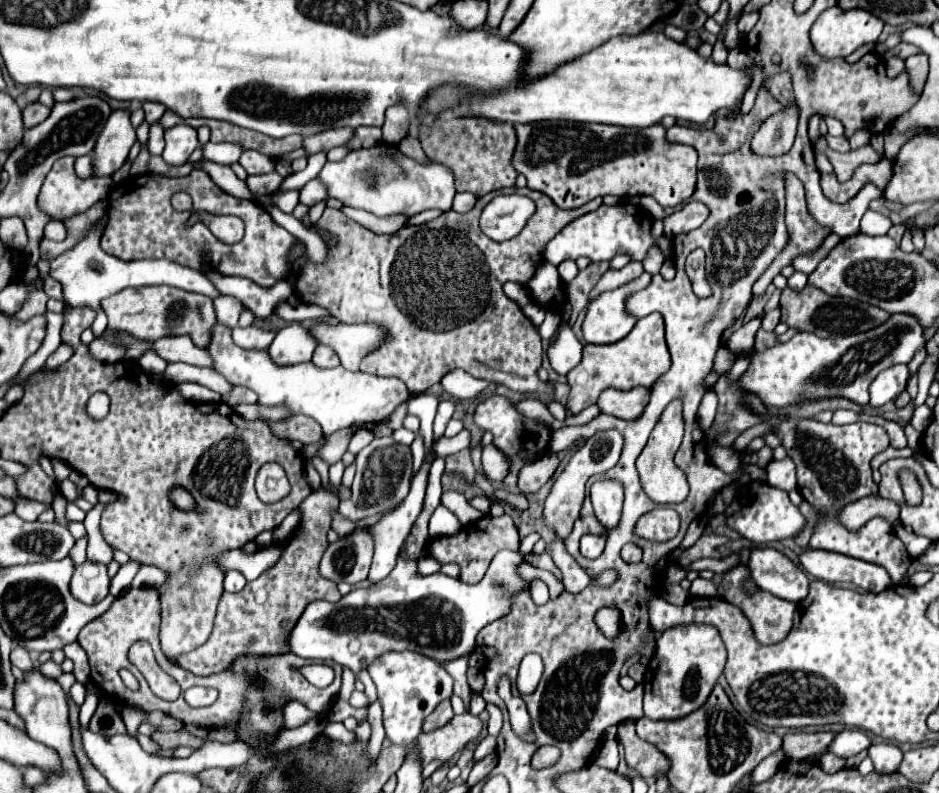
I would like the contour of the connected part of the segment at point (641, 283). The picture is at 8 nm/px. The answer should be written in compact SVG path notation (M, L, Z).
M643 273L637 281L607 291L591 301L583 321L583 339L593 345L611 345L627 337L637 323L637 317L627 311L627 299L649 283L651 275Z

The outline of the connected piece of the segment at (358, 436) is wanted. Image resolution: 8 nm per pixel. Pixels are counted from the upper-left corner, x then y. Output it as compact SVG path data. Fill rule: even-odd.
M359 429L353 437L351 437L351 443L349 443L349 451L351 453L359 453L365 445L369 445L369 441L373 441L373 433L369 429Z

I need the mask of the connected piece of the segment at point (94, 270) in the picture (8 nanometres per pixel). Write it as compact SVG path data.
M93 221L91 227L85 231L85 235L79 239L79 245L71 251L61 253L51 261L51 277L61 283L63 297L67 305L71 307L91 307L97 312L91 329L97 339L107 327L107 316L101 309L101 299L111 297L127 287L145 287L145 285L173 285L185 291L201 293L211 299L219 295L219 291L213 287L213 283L203 273L193 273L193 269L185 269L181 265L173 265L173 261L165 259L141 259L141 261L123 261L113 255L103 253L99 239L103 235L103 225L99 221Z

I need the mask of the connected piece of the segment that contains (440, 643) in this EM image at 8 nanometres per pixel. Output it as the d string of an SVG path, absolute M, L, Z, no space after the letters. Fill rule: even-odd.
M499 551L493 557L485 577L475 585L465 585L459 579L447 577L443 573L421 577L417 575L417 561L397 559L395 569L377 585L369 589L353 589L349 595L341 597L337 603L329 603L329 601L309 603L289 637L291 653L303 659L331 659L339 663L341 667L349 667L355 675L367 669L377 657L389 651L415 651L437 663L459 659L463 655L469 655L477 647L475 637L485 625L505 617L511 611L513 595L531 589L531 583L525 581L517 571L521 563L523 563L521 553Z

